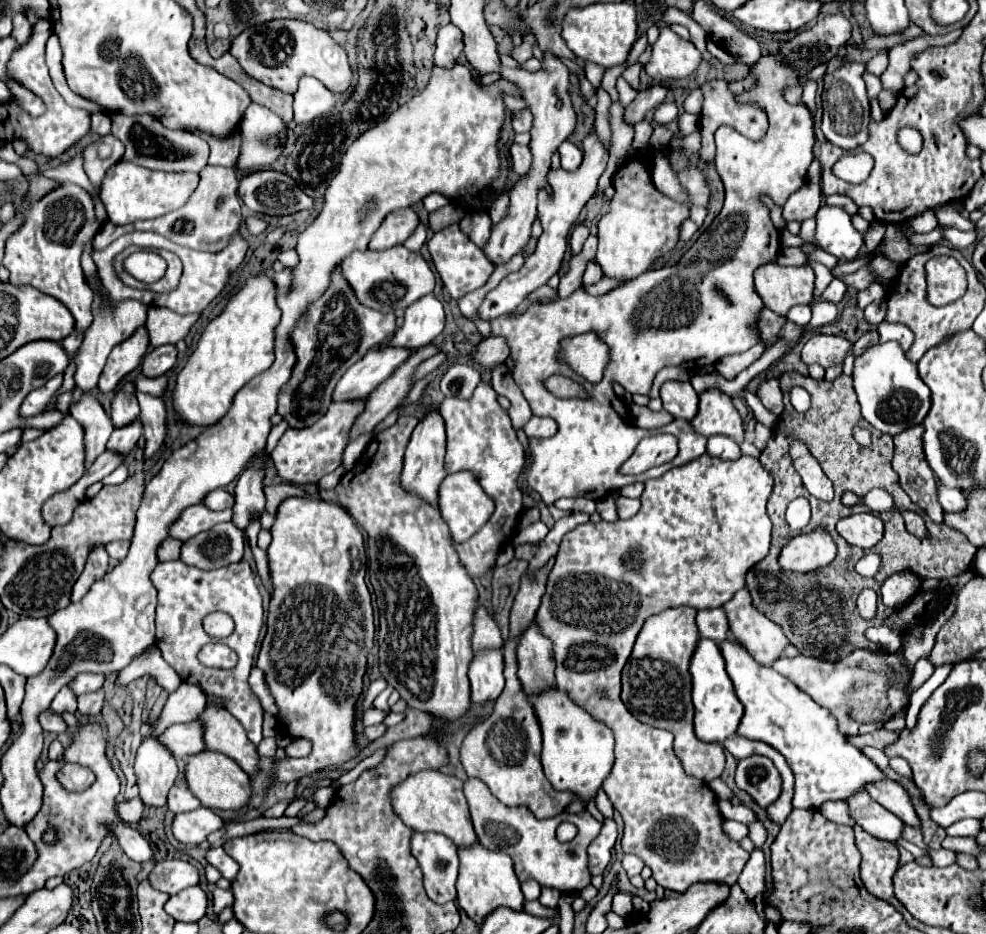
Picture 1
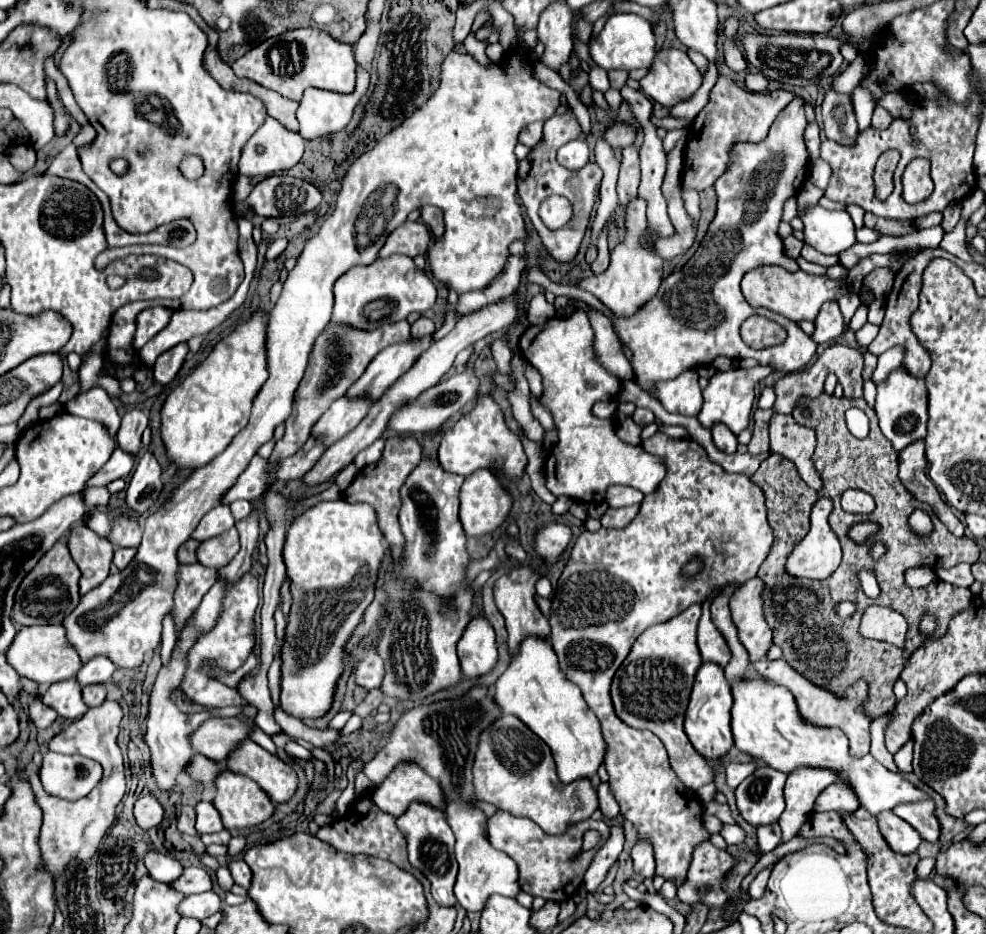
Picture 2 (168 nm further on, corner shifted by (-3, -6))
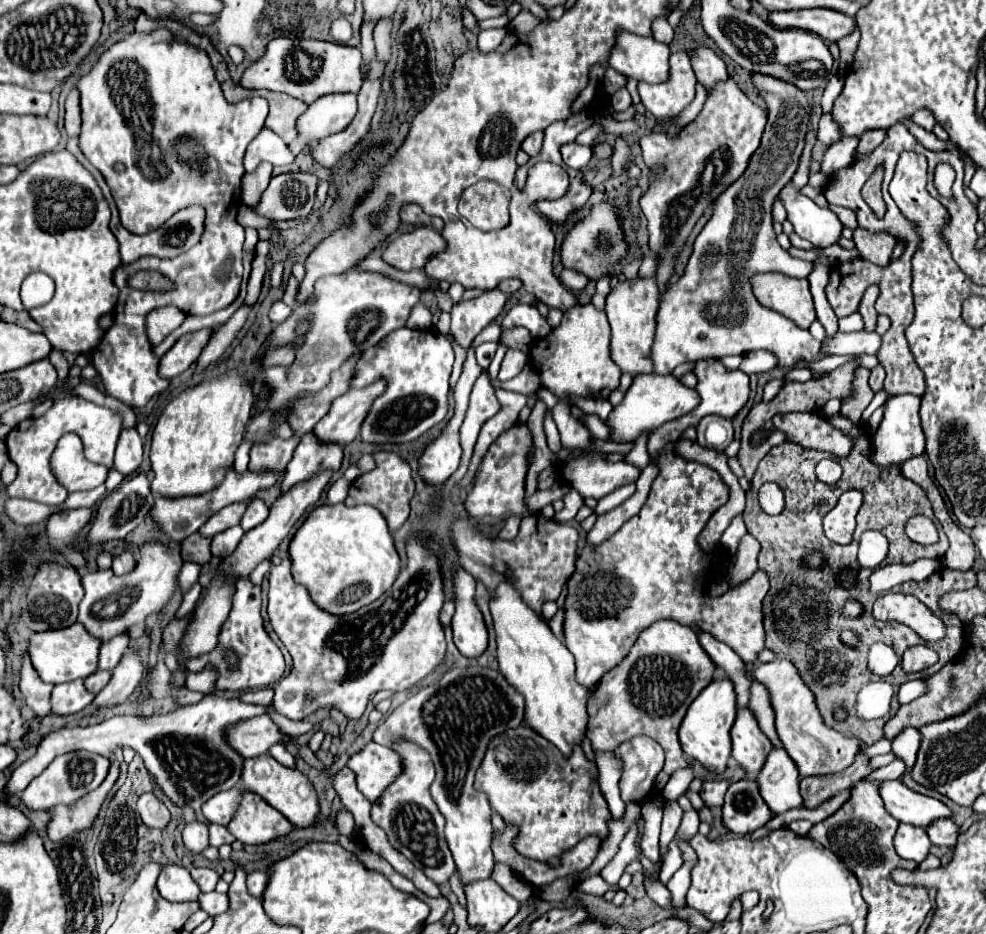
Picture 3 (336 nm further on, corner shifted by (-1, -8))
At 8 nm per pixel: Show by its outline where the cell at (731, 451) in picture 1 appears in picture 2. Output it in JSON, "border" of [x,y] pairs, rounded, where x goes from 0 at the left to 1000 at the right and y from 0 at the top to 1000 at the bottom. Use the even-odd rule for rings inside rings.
{"border":[[[727,453],[722,457],[722,470],[724,470],[724,476],[734,483],[734,485],[746,485],[746,479],[748,479],[748,472],[746,468],[740,464],[740,459],[736,459],[736,455]]]}

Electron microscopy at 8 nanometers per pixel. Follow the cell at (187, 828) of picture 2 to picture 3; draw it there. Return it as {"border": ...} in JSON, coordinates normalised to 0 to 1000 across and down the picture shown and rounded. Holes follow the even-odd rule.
{"border":[[[193,879],[187,885],[187,905],[195,911],[195,913],[205,913],[207,909],[213,907],[211,903],[211,885],[201,881],[201,879]]]}

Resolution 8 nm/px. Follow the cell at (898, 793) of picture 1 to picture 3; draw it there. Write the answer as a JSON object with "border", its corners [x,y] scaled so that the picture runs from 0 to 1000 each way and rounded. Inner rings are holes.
{"border":[[[953,877],[951,881],[945,881],[939,888],[939,892],[941,892],[941,896],[945,898],[947,905],[968,907],[970,898],[972,898],[972,892],[974,892],[974,885],[966,877]]]}

